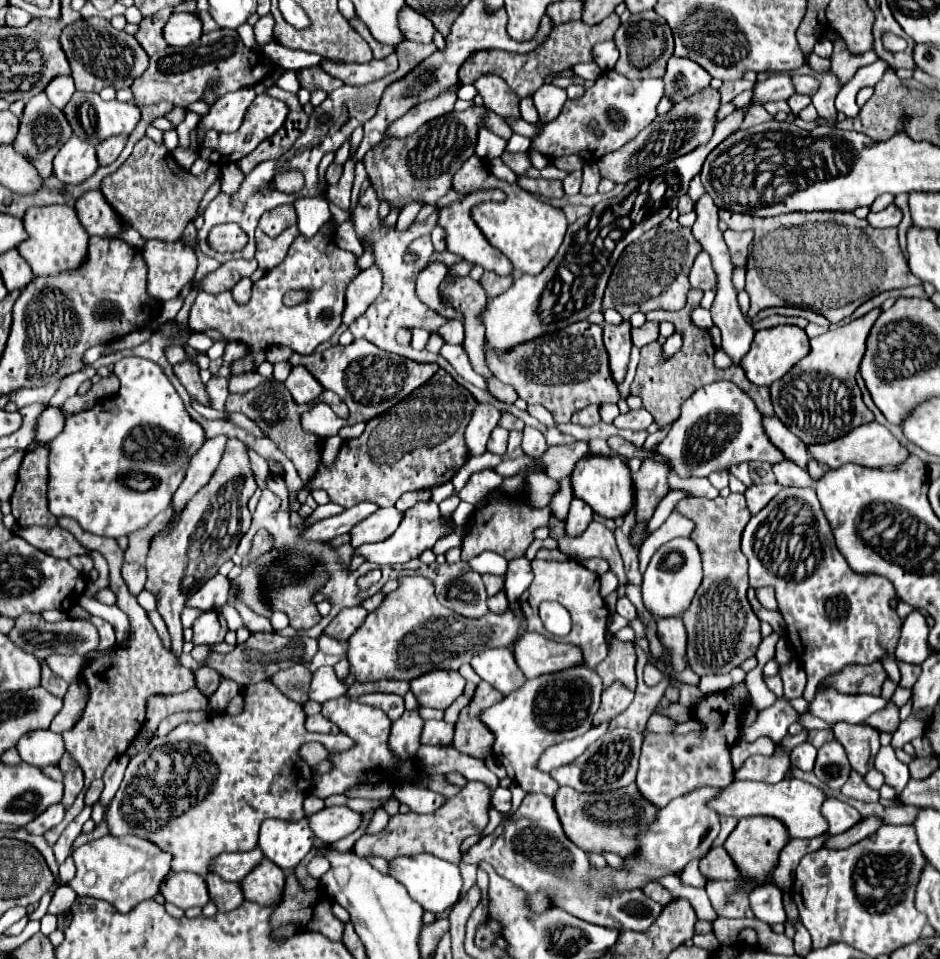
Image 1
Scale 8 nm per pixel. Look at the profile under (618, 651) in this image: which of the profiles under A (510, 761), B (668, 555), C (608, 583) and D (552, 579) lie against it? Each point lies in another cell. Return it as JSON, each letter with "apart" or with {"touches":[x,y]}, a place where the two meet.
{"A":{"touches":[599,676]},"B":"apart","C":"apart","D":{"touches":[607,648]}}

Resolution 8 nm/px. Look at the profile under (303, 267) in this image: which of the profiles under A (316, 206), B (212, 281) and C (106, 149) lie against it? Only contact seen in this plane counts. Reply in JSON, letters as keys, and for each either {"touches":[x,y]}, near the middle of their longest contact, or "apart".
{"A":{"touches":[307,237]},"B":{"touches":[214,293]},"C":"apart"}

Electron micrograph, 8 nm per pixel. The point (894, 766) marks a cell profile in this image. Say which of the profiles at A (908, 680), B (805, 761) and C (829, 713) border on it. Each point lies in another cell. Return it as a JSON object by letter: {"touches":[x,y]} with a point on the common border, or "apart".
{"A":"apart","B":"apart","C":"apart"}

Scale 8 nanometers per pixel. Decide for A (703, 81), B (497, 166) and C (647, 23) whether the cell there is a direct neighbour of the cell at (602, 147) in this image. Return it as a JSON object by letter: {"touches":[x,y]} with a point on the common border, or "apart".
{"A":{"touches":[664,86]},"B":"apart","C":{"touches":[635,79]}}

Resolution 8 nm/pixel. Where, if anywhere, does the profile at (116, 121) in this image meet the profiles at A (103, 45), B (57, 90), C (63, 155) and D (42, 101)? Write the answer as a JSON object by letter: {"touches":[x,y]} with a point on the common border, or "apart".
{"A":{"touches":[87,91]},"B":{"touches":[69,100]},"C":{"touches":[83,139]},"D":{"touches":[67,121]}}

